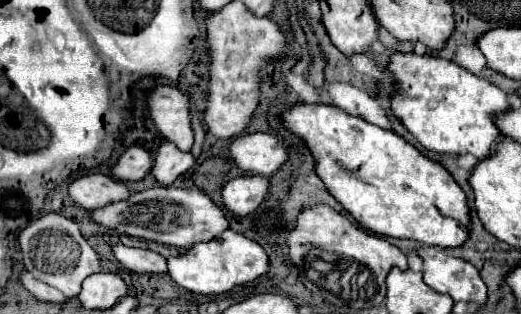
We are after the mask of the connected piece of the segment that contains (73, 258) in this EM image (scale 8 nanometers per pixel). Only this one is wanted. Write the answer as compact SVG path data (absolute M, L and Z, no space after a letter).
M43 214L41 218L33 220L19 234L19 246L23 252L25 268L41 282L61 290L67 298L73 298L81 292L81 282L87 276L101 272L101 260L97 252L87 244L87 240L81 236L77 222L61 214Z

